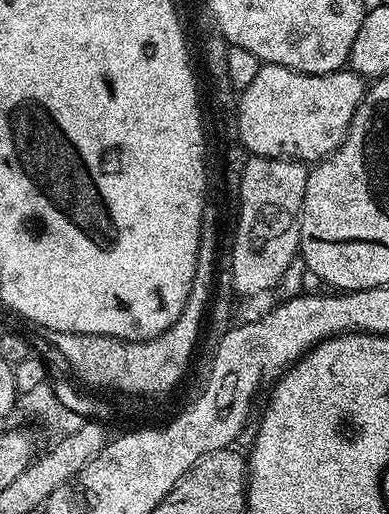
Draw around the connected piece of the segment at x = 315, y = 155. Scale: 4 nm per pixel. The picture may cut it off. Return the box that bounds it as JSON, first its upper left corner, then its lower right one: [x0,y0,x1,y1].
[238,65,365,164]

